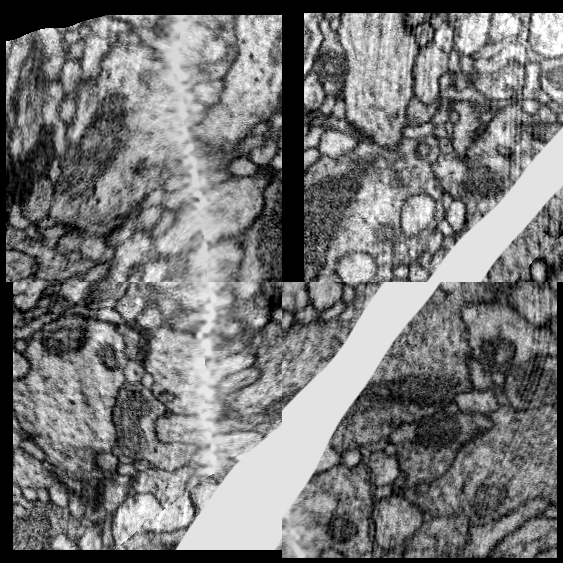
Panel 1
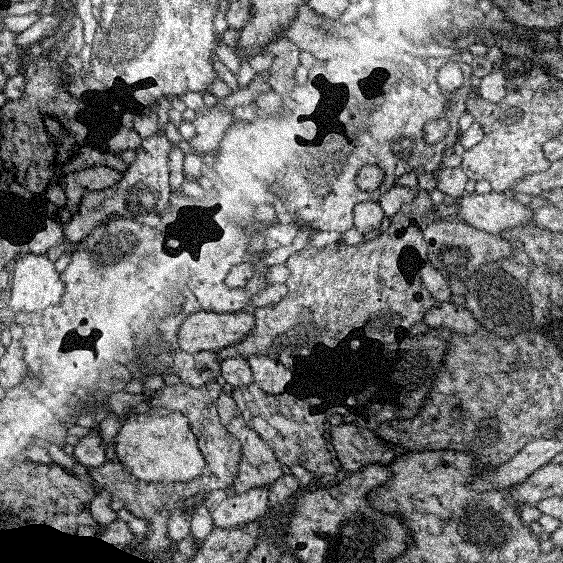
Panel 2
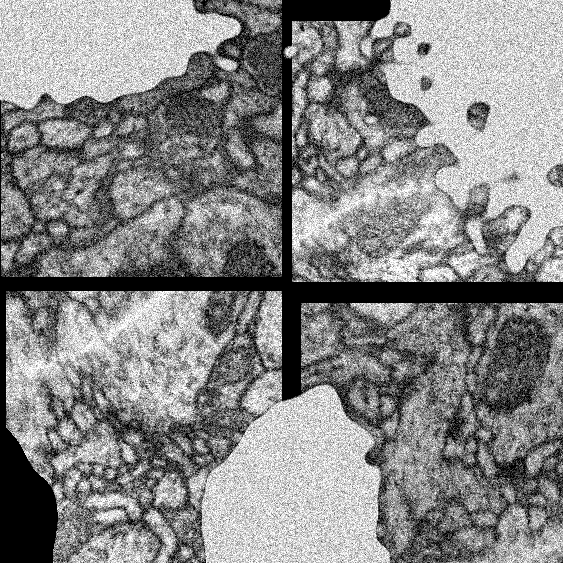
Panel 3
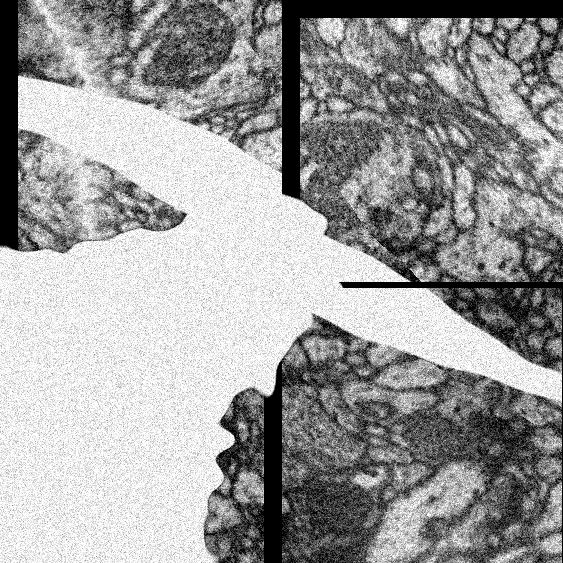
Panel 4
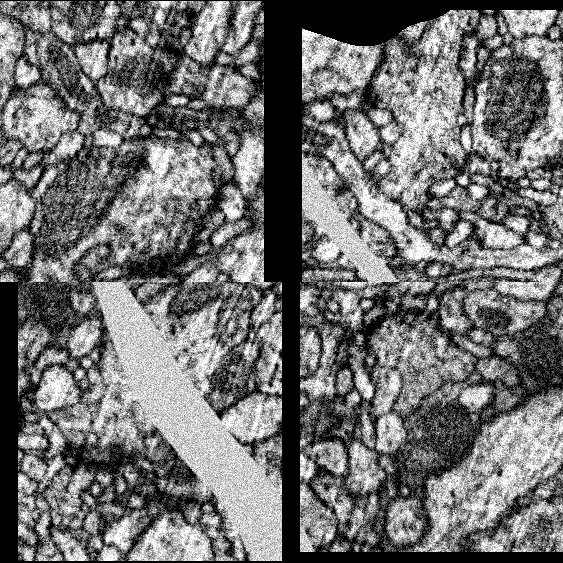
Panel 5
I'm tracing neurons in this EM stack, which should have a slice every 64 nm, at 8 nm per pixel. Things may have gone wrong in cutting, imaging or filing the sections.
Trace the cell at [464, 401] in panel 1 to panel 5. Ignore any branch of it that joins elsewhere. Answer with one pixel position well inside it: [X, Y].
[494, 370]

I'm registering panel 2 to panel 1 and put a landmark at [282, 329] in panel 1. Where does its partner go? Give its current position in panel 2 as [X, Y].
[327, 245]

